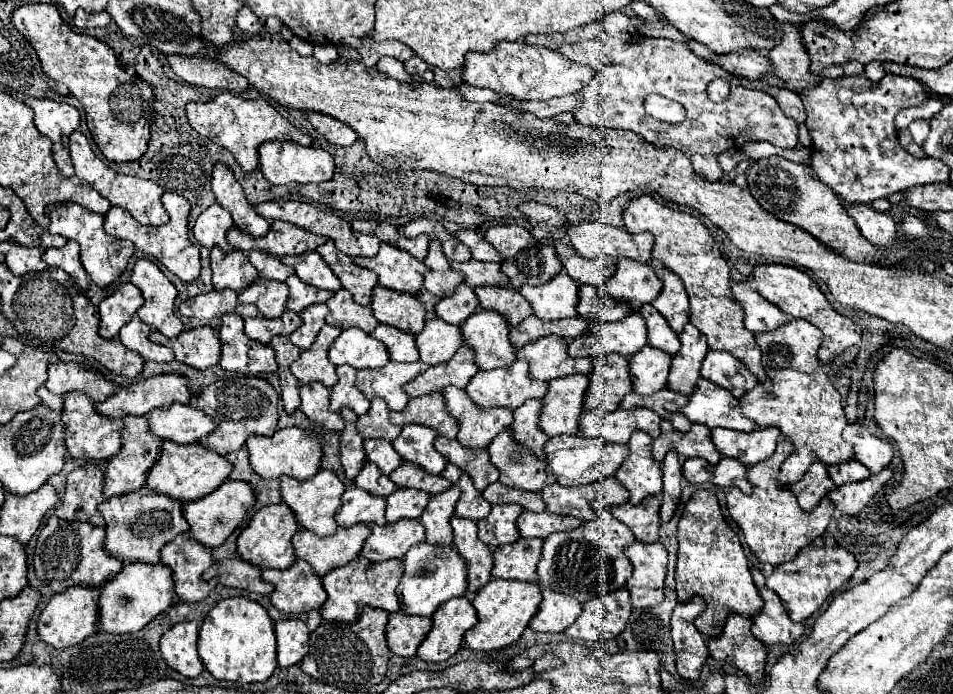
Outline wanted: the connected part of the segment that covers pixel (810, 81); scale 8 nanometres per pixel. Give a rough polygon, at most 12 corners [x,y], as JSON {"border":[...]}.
{"border":[[783,25],[783,41],[771,61],[783,87],[801,95],[821,77],[809,57],[797,25]]}

